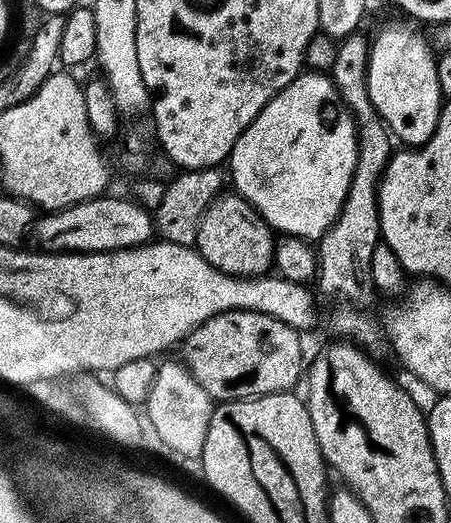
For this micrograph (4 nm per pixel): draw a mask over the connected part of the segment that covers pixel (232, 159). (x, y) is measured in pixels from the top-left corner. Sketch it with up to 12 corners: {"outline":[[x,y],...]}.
{"outline":[[305,70],[243,130],[232,187],[320,241],[357,165],[332,75]]}

